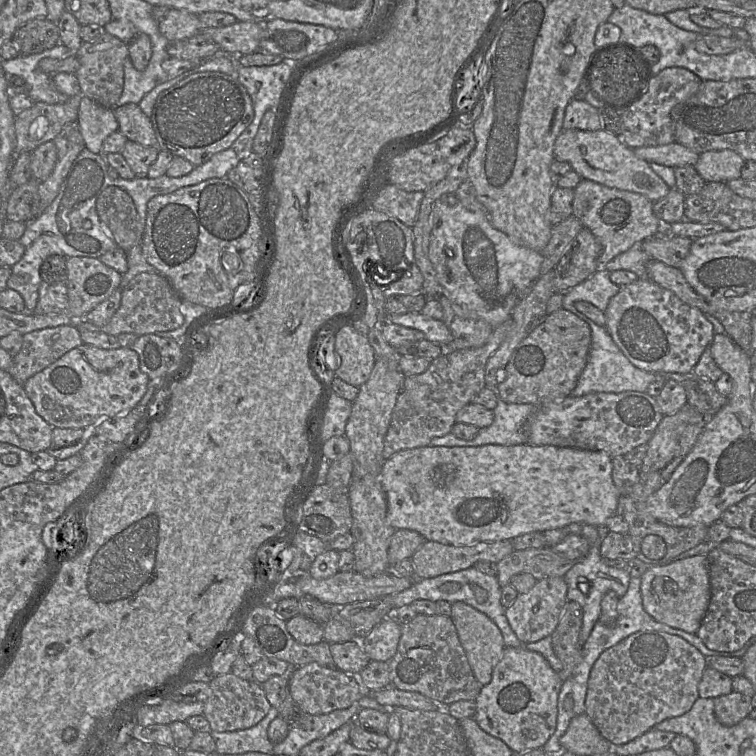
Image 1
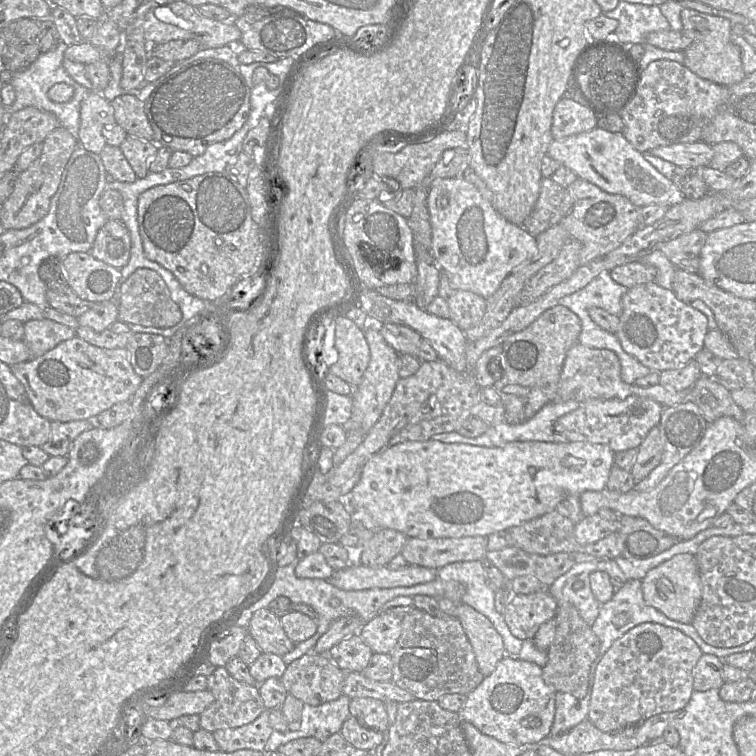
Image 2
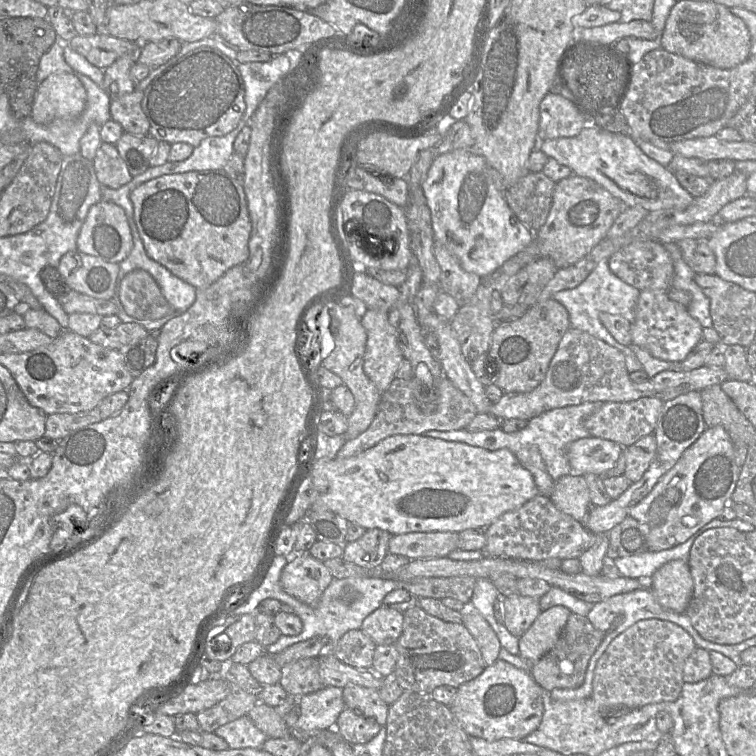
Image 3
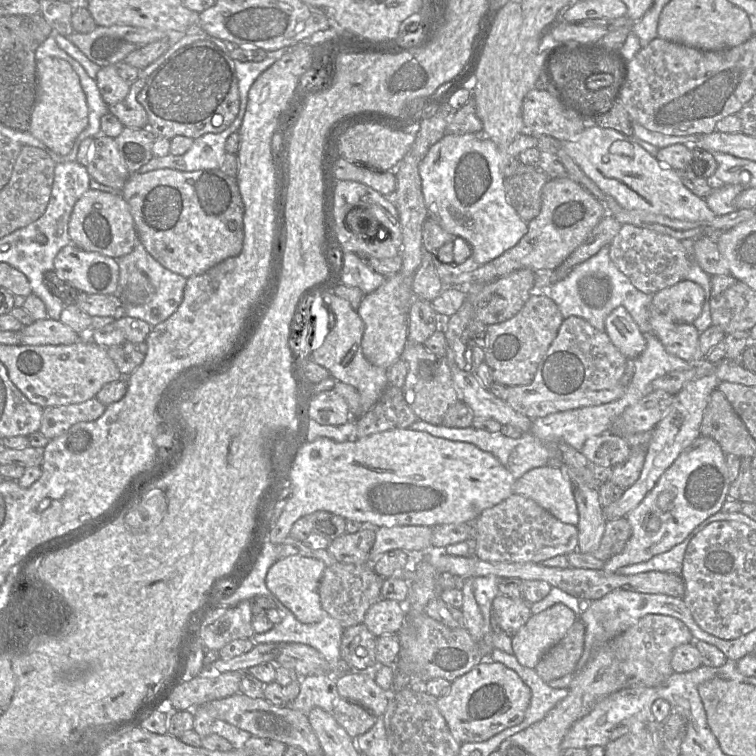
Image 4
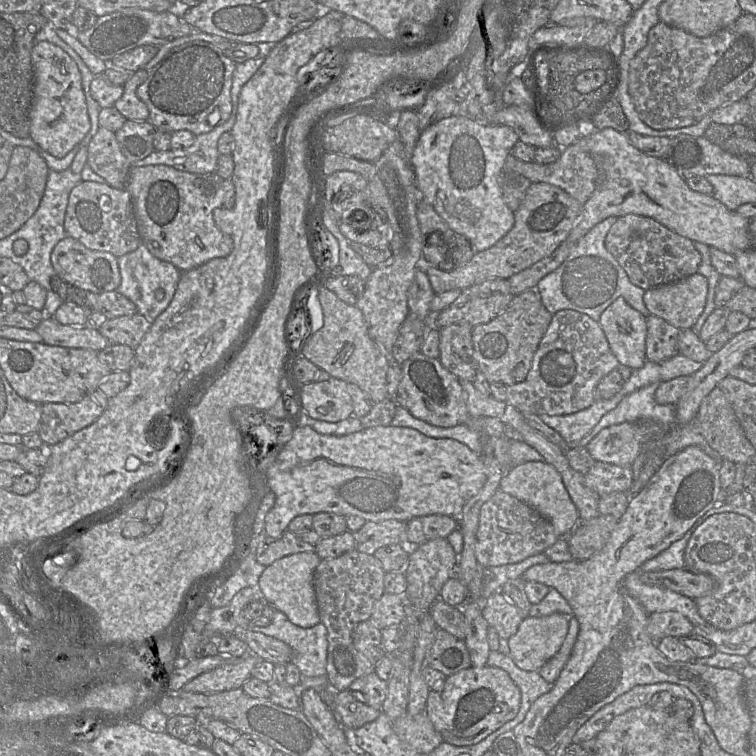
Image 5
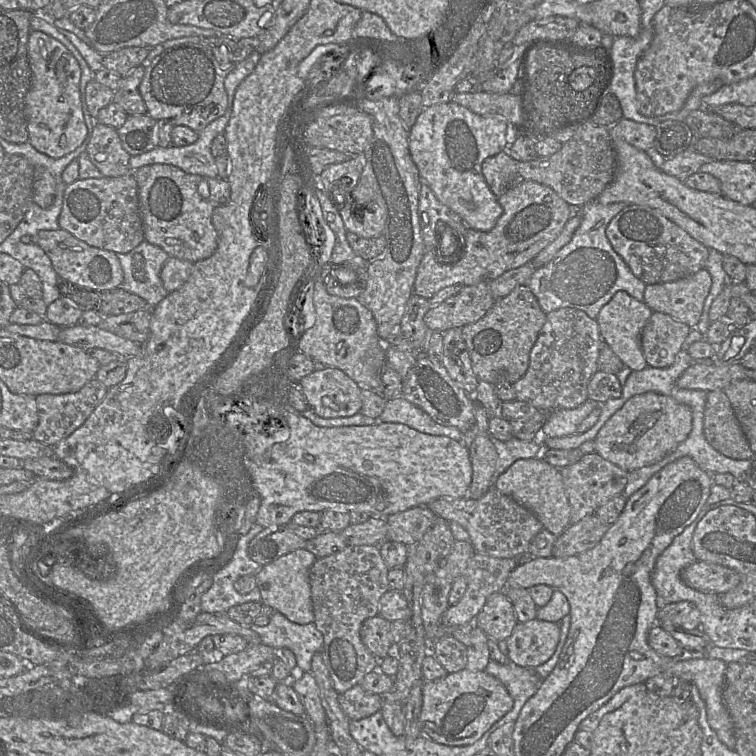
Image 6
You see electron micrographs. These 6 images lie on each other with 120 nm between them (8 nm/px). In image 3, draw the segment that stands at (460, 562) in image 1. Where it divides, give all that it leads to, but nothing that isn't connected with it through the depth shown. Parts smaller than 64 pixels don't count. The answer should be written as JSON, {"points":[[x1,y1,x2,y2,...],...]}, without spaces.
{"points":[[411,532,392,535,388,553,406,556,410,560,447,557,458,549,459,532]]}

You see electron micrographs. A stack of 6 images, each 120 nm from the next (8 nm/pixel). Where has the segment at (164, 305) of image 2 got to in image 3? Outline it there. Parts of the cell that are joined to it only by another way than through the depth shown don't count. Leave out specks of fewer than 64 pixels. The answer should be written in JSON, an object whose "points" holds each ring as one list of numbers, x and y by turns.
{"points":[[134,269,124,276,120,301,125,312,137,319,156,320,170,312,170,304,158,283,143,269]]}

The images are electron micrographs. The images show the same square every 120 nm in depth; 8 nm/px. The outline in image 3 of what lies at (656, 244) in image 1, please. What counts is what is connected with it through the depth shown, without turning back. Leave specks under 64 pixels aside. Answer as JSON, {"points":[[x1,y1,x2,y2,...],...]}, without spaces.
{"points":[[686,238,677,242,677,245,680,248,683,260,696,274,714,275,716,273,716,257,709,247,708,238]]}

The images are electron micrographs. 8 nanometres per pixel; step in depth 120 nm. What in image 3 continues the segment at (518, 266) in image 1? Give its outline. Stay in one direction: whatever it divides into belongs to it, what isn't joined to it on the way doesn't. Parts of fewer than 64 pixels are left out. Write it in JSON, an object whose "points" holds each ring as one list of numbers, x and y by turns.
{"points":[[454,150,435,157,423,184,435,241,442,244,465,271,480,277,493,273,534,242,534,233,516,217,507,204,504,193,499,191,488,177,488,167,482,156,467,150]]}

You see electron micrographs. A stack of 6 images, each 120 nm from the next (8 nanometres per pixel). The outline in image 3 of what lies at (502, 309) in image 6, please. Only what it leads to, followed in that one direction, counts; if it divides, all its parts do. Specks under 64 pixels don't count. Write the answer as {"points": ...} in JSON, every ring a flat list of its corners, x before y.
{"points":[[553,298,536,302,518,318,498,322,487,351,487,359,497,368,493,384,503,393,533,391,544,380,559,342,570,327,567,309]]}

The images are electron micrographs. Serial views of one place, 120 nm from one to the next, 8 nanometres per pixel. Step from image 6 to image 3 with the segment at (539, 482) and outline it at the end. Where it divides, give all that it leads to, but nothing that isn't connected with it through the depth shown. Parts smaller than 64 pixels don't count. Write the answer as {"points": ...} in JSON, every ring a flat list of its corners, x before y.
{"points":[[562,476,556,481,549,498,559,510,579,522,585,521,592,506,583,476]]}

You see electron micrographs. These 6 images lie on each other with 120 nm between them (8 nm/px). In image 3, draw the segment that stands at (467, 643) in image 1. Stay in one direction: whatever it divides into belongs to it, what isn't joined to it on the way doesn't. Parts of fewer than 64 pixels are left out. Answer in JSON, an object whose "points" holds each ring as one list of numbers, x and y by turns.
{"points":[[471,608,462,613,462,624,476,640,486,666,494,664,501,644,492,627,480,613]]}

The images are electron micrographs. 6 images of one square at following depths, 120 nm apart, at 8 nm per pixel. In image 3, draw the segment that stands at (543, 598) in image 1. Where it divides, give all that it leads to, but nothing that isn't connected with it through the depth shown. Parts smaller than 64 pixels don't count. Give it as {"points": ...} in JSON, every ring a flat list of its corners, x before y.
{"points":[[520,594,503,597,504,625,514,636,522,636,542,612,538,598]]}

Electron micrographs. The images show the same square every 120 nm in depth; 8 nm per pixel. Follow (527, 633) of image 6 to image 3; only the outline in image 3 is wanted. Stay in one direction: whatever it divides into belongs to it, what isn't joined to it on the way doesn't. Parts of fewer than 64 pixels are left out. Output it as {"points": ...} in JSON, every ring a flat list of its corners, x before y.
{"points":[[561,605,542,611,519,637,519,655,534,664,555,645,572,612]]}

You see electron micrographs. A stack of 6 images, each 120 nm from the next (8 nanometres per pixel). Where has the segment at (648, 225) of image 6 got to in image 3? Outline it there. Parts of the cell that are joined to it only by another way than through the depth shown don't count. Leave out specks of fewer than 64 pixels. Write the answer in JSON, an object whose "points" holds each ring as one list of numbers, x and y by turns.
{"points":[[657,240,633,242,614,253,608,262,613,274,640,292,668,291,672,287,673,260]]}

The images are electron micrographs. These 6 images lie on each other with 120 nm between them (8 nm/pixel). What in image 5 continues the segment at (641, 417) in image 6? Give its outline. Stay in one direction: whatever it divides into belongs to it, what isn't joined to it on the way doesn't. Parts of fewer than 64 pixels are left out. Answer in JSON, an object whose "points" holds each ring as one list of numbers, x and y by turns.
{"points":[[624,422,602,429,587,444,586,449,595,461,630,467,644,449,644,445,653,437,654,428,648,424]]}

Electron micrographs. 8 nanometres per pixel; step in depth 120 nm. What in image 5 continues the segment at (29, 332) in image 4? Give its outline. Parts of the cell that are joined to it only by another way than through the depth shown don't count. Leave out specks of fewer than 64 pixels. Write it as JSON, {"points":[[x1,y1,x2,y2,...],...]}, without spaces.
{"points":[[54,317,40,321,35,330,42,337,42,342,51,346,100,351,110,345,98,329,63,325]]}

